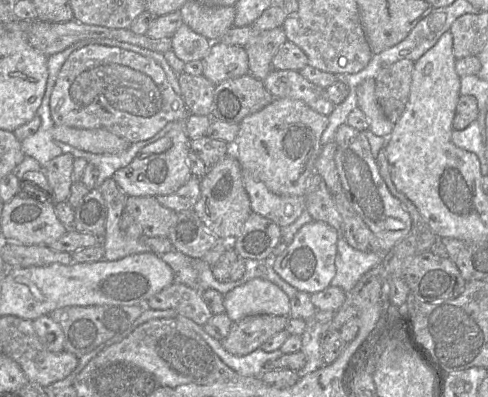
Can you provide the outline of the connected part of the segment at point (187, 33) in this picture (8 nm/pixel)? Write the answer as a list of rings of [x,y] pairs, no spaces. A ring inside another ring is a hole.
[[[183,23],[171,37],[172,51],[184,63],[203,60],[213,42]]]

